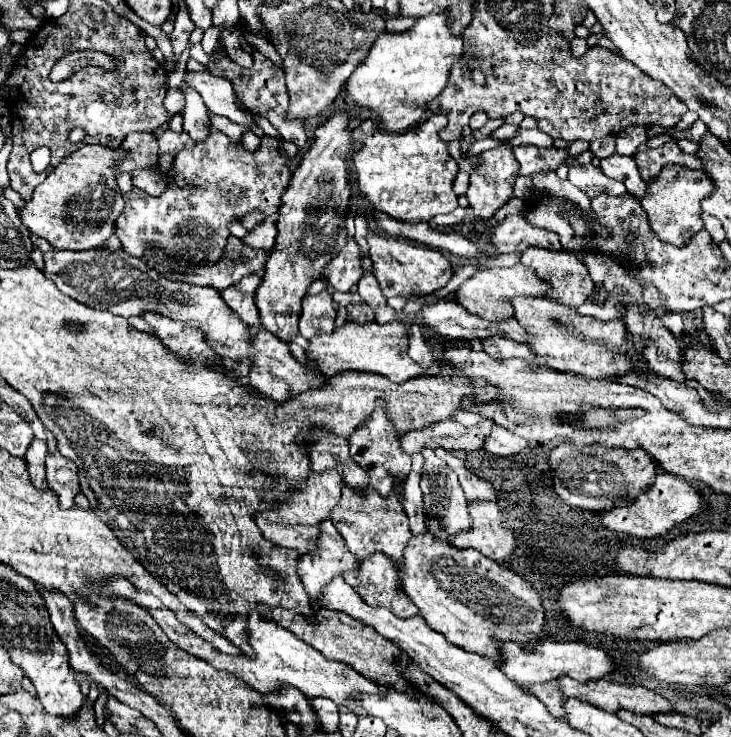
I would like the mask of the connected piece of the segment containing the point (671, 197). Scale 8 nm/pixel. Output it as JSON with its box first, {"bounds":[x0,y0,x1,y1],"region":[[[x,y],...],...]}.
{"bounds":[641,163,713,245],"region":[[[667,163],[657,177],[647,181],[647,193],[641,197],[641,205],[647,213],[649,225],[653,233],[671,245],[683,245],[693,233],[703,229],[703,221],[699,217],[701,213],[701,197],[707,197],[713,191],[713,181],[709,181],[705,171],[695,171],[683,165]]]}

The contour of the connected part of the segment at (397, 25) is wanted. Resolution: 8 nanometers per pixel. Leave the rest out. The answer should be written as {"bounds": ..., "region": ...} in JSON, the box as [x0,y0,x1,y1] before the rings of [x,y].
{"bounds":[385,17,415,33],"region":[[[388,17],[385,21],[386,29],[392,33],[400,33],[404,30],[412,27],[415,23],[415,19],[411,17]]]}

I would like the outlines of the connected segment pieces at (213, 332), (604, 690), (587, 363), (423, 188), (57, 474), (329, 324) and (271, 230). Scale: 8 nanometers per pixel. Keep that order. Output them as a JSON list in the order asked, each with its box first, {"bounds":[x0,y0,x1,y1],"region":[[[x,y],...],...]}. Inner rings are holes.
[{"bounds":[43,249,325,401],"region":[[[123,249],[51,251],[51,255],[43,255],[43,259],[43,275],[49,277],[61,293],[93,309],[105,309],[121,317],[145,315],[147,311],[163,311],[163,315],[167,315],[169,319],[183,321],[191,329],[203,331],[205,343],[219,357],[251,361],[249,385],[275,401],[283,401],[293,393],[303,393],[325,383],[325,377],[321,373],[309,373],[309,369],[303,369],[303,365],[293,357],[289,345],[273,333],[269,333],[265,327],[259,329],[259,335],[249,337],[249,327],[239,319],[237,311],[227,307],[219,291],[213,287],[167,279],[157,269],[151,269],[145,261],[129,257]]]},{"bounds":[555,675,671,715],"region":[[[565,675],[557,677],[555,683],[565,697],[583,697],[583,701],[593,701],[593,705],[611,713],[617,713],[619,709],[649,715],[657,711],[671,711],[671,703],[663,695],[641,685],[625,685],[609,679],[579,683]]]},{"bounds":[513,297,647,379],"region":[[[513,297],[513,309],[515,319],[525,327],[529,335],[531,349],[543,359],[543,363],[557,371],[569,371],[575,375],[583,375],[585,379],[609,379],[619,373],[627,373],[629,369],[643,369],[647,367],[643,361],[629,361],[625,357],[625,339],[623,333],[625,321],[613,319],[613,321],[599,321],[595,317],[581,315],[575,307],[565,307],[557,301],[539,299],[539,297]],[[563,321],[567,323],[567,331],[559,329],[555,323]],[[575,333],[581,333],[587,337],[587,343],[575,341]]]},{"bounds":[351,115,459,223],"region":[[[431,115],[427,121],[405,133],[387,133],[377,121],[365,119],[357,129],[353,129],[351,137],[363,143],[363,149],[353,155],[357,183],[361,193],[377,211],[395,219],[419,223],[431,221],[435,215],[449,213],[459,205],[453,191],[457,163],[449,155],[449,145],[439,137],[445,123],[445,117]]]},{"bounds":[47,453,81,509],"region":[[[61,453],[47,455],[47,483],[49,489],[59,497],[61,509],[71,509],[75,505],[75,495],[81,493],[79,469],[73,461],[65,459]]]},{"bounds":[299,291,335,339],"region":[[[321,291],[317,295],[305,295],[303,297],[303,311],[299,317],[299,333],[307,339],[323,331],[335,329],[335,307],[333,297],[329,291]]]},{"bounds":[243,215,277,251],"region":[[[275,215],[265,217],[255,229],[249,231],[249,235],[243,239],[247,245],[253,247],[261,247],[265,251],[269,251],[273,247],[273,241],[277,237],[277,229],[275,229]]]}]

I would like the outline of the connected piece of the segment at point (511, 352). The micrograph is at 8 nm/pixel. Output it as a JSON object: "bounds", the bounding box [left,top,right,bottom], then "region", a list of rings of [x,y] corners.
{"bounds":[483,337,535,361],"region":[[[489,337],[483,343],[483,351],[487,351],[491,357],[495,359],[525,359],[525,361],[535,361],[535,353],[525,345],[525,343],[515,343],[509,339],[501,339],[497,337]]]}

